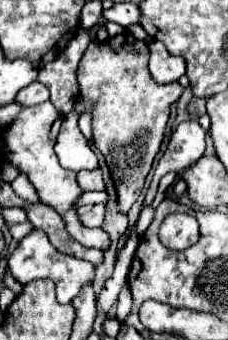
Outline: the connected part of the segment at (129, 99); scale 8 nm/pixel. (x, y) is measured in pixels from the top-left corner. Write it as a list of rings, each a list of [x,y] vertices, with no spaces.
[[[121,33],[103,43],[91,43],[79,63],[79,95],[83,97],[83,103],[77,109],[83,113],[93,105],[93,143],[107,159],[119,193],[119,209],[125,213],[143,189],[145,177],[151,171],[153,159],[163,141],[169,109],[183,93],[179,83],[155,83],[147,63],[147,43],[135,39],[131,33]]]

